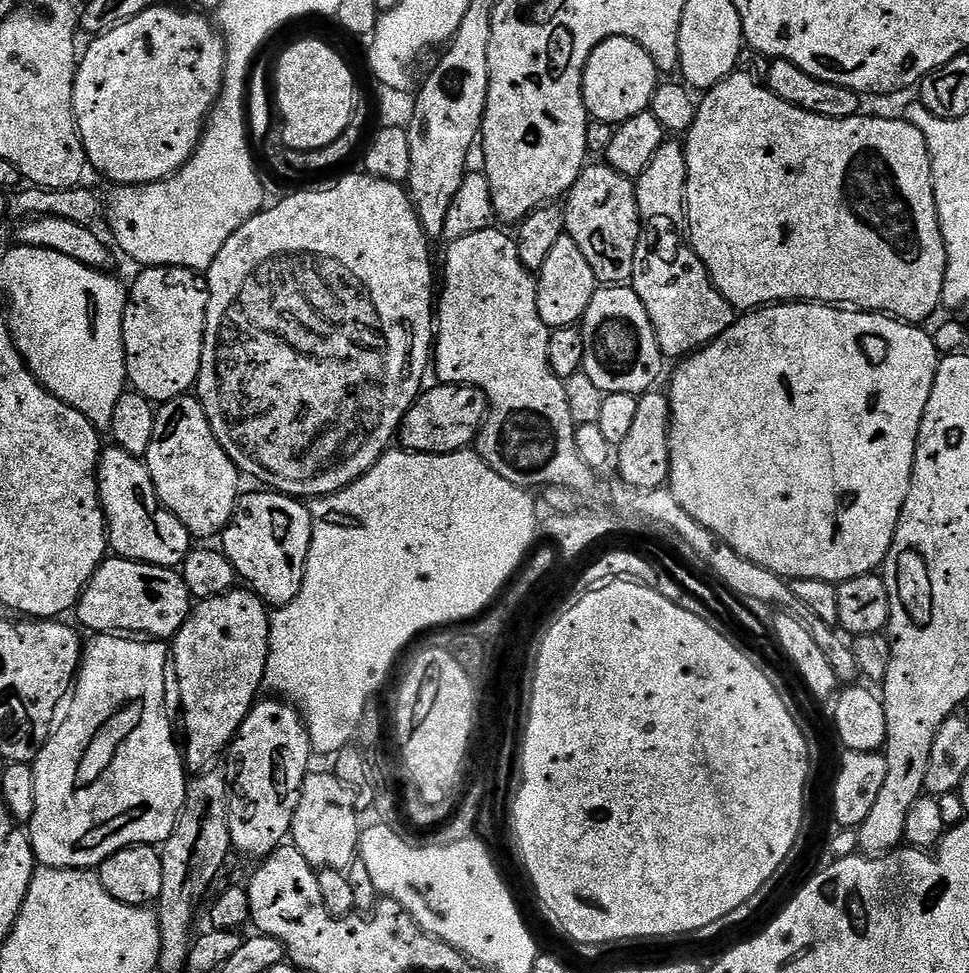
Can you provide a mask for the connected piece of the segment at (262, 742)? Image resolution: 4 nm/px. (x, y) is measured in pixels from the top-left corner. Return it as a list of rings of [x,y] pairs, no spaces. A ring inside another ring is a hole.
[[[280,698],[266,699],[252,705],[230,745],[230,756],[236,759],[228,805],[230,838],[237,853],[257,858],[268,856],[289,839],[294,810],[298,810],[300,791],[309,774],[308,760],[313,756],[300,709]]]

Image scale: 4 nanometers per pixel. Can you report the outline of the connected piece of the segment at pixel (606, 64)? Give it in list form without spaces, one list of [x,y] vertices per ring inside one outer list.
[[[621,36],[604,40],[585,64],[584,80],[581,82],[585,110],[592,120],[601,120],[613,126],[622,125],[651,109],[657,83],[658,69],[654,58],[642,50],[638,42]]]

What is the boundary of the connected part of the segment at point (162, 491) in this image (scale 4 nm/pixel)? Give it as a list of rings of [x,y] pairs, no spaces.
[[[195,395],[166,400],[156,408],[154,438],[150,438],[146,463],[161,505],[186,526],[189,536],[208,542],[211,536],[219,537],[223,533],[242,495],[242,473],[218,442]]]

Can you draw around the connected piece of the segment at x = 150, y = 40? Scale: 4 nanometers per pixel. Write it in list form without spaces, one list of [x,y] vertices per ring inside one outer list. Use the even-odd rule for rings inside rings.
[[[163,6],[148,8],[117,28],[99,33],[79,57],[72,105],[80,141],[84,143],[89,165],[113,180],[113,185],[152,184],[174,176],[199,146],[208,113],[215,108],[224,87],[228,50],[217,25],[204,17],[207,15],[191,11],[179,12]]]

